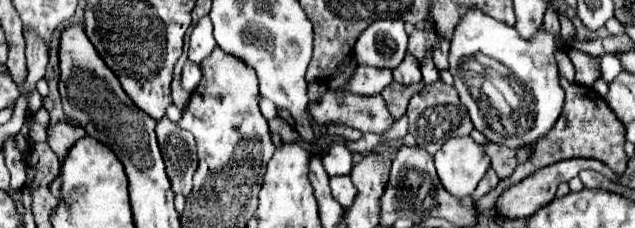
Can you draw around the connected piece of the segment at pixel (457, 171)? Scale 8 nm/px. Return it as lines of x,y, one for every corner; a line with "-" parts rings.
472,137
448,139
434,159
442,185
458,199
472,195
478,181
490,167
488,155

